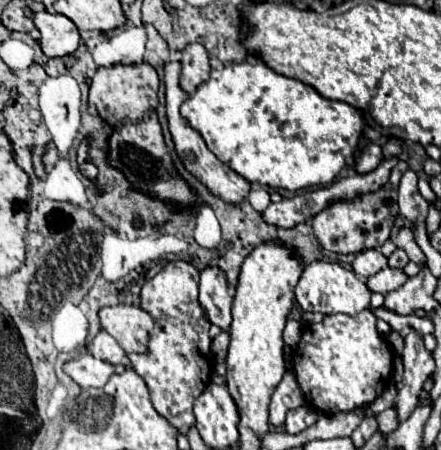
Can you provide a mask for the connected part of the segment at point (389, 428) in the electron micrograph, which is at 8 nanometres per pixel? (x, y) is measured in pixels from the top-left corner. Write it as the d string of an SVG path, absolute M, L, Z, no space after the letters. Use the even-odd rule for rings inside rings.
M385 410L377 416L379 422L379 432L383 434L391 434L397 426L399 426L399 418L397 418L397 410Z

